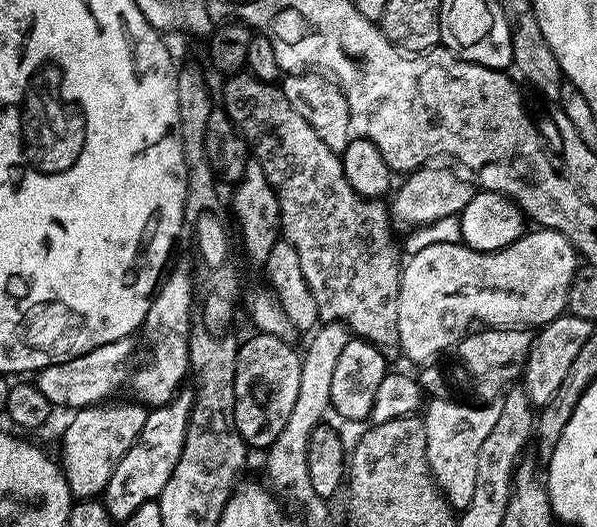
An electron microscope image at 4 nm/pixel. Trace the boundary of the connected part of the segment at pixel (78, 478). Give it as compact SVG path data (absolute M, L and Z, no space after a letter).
M137 400L129 401L83 406L69 415L70 423L62 434L60 465L63 476L68 480L71 499L97 499L105 491L124 452L136 444L148 410Z

